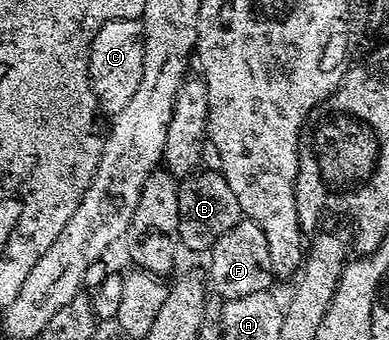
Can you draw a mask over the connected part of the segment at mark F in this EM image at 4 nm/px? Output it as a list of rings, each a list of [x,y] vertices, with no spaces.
[[[245,218],[239,220],[228,234],[224,234],[214,243],[208,253],[210,259],[210,276],[208,288],[219,300],[235,300],[245,298],[247,294],[269,292],[276,284],[272,274],[272,261],[268,255],[268,238],[264,238],[264,230],[256,226],[256,222]]]

